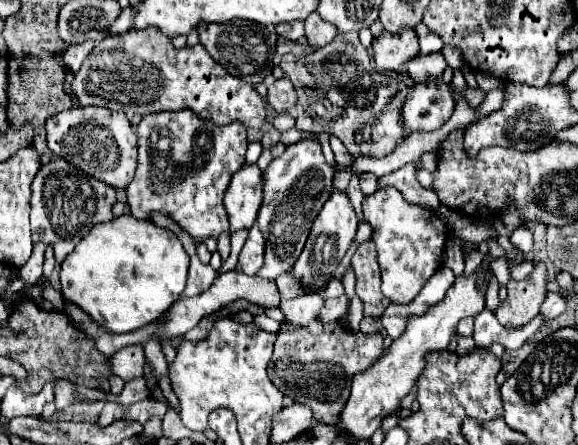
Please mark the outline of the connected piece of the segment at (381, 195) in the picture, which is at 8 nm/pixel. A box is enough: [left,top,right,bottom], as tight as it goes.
[362,187,448,303]

